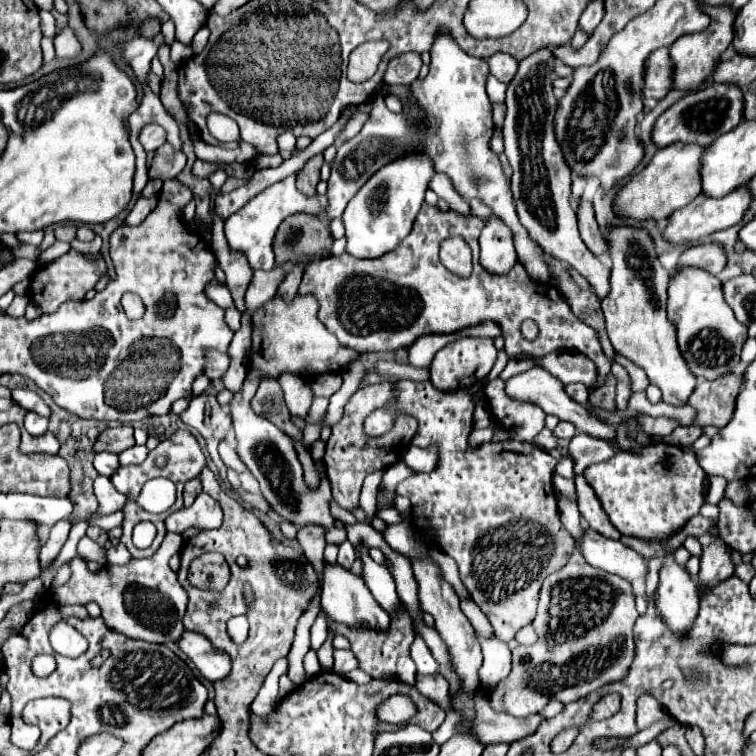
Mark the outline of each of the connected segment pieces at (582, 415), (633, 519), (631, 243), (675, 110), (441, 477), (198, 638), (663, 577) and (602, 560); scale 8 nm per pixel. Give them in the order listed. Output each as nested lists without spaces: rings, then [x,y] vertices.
[[[534,367],[534,369],[528,369],[528,371],[524,371],[524,373],[518,373],[518,375],[510,377],[510,379],[506,381],[506,391],[508,391],[508,397],[512,397],[512,399],[516,399],[516,401],[534,403],[534,405],[538,405],[544,413],[556,415],[556,417],[562,419],[562,421],[574,423],[580,433],[588,433],[588,435],[592,435],[592,437],[598,437],[598,439],[616,443],[616,439],[614,439],[614,435],[616,435],[616,433],[614,433],[614,427],[598,421],[598,419],[588,411],[586,405],[580,405],[580,403],[572,401],[572,399],[566,395],[564,385],[562,385],[560,381],[556,381],[556,377],[552,377],[552,375],[550,375],[548,371],[544,371],[544,369]]]
[[[650,443],[640,451],[620,451],[604,463],[590,465],[584,477],[622,535],[664,539],[678,531],[704,505],[706,473],[700,469],[692,447],[680,449],[666,443]]]
[[[608,225],[606,237],[610,241],[612,291],[602,301],[602,311],[610,343],[616,353],[628,357],[646,371],[650,383],[662,389],[662,401],[670,405],[684,405],[696,387],[696,377],[688,371],[676,343],[676,327],[666,315],[666,289],[670,273],[660,265],[654,251],[654,239],[646,229]]]
[[[712,83],[706,89],[698,89],[696,93],[688,93],[678,103],[674,103],[670,109],[666,109],[652,131],[652,139],[658,147],[668,147],[670,143],[684,141],[684,143],[698,143],[702,147],[712,145],[720,135],[734,129],[744,115],[744,97],[742,89],[738,85],[722,85]]]
[[[400,381],[400,383],[396,383],[396,387],[398,387],[396,403],[402,403],[402,409],[404,409],[406,413],[410,413],[412,417],[418,419],[418,429],[411,443],[418,447],[426,447],[428,443],[438,443],[438,445],[440,445],[440,463],[438,463],[438,467],[436,467],[432,473],[416,473],[416,475],[408,477],[406,481],[398,483],[398,485],[396,485],[396,495],[402,495],[402,497],[408,497],[408,499],[410,499],[410,503],[412,503],[412,523],[414,523],[418,529],[426,531],[426,529],[434,527],[434,529],[438,531],[442,551],[448,553],[448,555],[456,561],[456,565],[458,565],[458,569],[460,569],[460,579],[464,581],[464,585],[468,585],[468,593],[472,595],[472,599],[476,601],[476,605],[482,609],[482,613],[488,617],[490,625],[494,625],[494,633],[496,633],[502,641],[510,641],[510,639],[516,637],[516,633],[518,633],[524,625],[532,623],[532,619],[534,619],[534,615],[536,615],[536,607],[538,607],[538,591],[540,591],[540,585],[542,585],[544,577],[546,577],[548,573],[554,573],[554,571],[562,569],[562,567],[568,563],[568,557],[570,557],[572,551],[574,551],[574,543],[576,543],[576,541],[574,541],[574,537],[564,529],[564,525],[562,525],[562,521],[560,521],[560,515],[558,515],[558,501],[556,501],[556,493],[554,493],[552,485],[556,459],[550,457],[546,451],[542,451],[542,449],[530,445],[530,443],[512,441],[512,439],[502,441],[502,443],[490,441],[490,443],[484,443],[484,445],[472,449],[472,447],[468,445],[468,430],[471,430],[471,426],[473,426],[475,404],[472,397],[470,397],[468,393],[464,393],[464,389],[462,389],[462,391],[454,391],[454,393],[442,393],[442,391],[438,391],[432,383],[426,383],[426,381]]]
[[[186,631],[178,639],[178,647],[208,681],[224,679],[230,673],[230,657],[224,651],[218,651],[202,633]]]
[[[674,561],[660,569],[658,611],[668,629],[678,635],[688,633],[698,615],[696,583],[686,569]]]
[[[586,529],[584,537],[578,541],[586,561],[598,569],[604,569],[622,579],[646,579],[648,561],[638,557],[634,549],[624,547],[622,541],[608,539],[594,529]]]

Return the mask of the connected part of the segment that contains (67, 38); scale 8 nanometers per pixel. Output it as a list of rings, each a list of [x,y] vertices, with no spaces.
[[[64,27],[54,37],[54,45],[56,45],[56,57],[74,57],[80,53],[80,43],[70,27]]]

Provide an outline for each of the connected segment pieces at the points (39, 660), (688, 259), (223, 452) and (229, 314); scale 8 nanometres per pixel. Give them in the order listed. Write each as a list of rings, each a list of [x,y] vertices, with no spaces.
[[[38,655],[31,664],[31,669],[37,677],[46,677],[56,668],[56,661],[52,655]]]
[[[720,243],[694,245],[682,253],[678,267],[700,267],[712,275],[720,275],[720,271],[726,267],[726,251]]]
[[[225,439],[220,442],[218,452],[227,467],[234,469],[235,471],[247,469],[238,457],[237,453],[230,448]]]
[[[230,307],[225,310],[225,321],[228,327],[236,332],[241,327],[241,313],[235,307]]]

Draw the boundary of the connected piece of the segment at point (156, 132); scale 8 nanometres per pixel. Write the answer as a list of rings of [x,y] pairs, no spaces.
[[[146,125],[140,133],[140,143],[144,145],[146,153],[158,151],[166,141],[166,131],[160,125]]]

